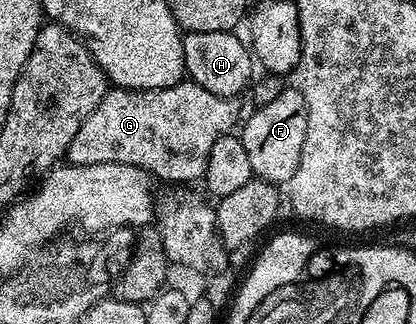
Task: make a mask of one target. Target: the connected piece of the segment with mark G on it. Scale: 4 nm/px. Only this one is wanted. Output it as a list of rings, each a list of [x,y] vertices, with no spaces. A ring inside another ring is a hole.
[[[190,82],[144,92],[112,87],[101,98],[97,110],[81,122],[81,130],[73,134],[65,156],[70,163],[81,166],[137,166],[150,172],[156,181],[199,182],[203,180],[213,142],[228,135],[234,129],[231,127],[240,123],[239,102],[229,96],[209,94],[209,90]]]

